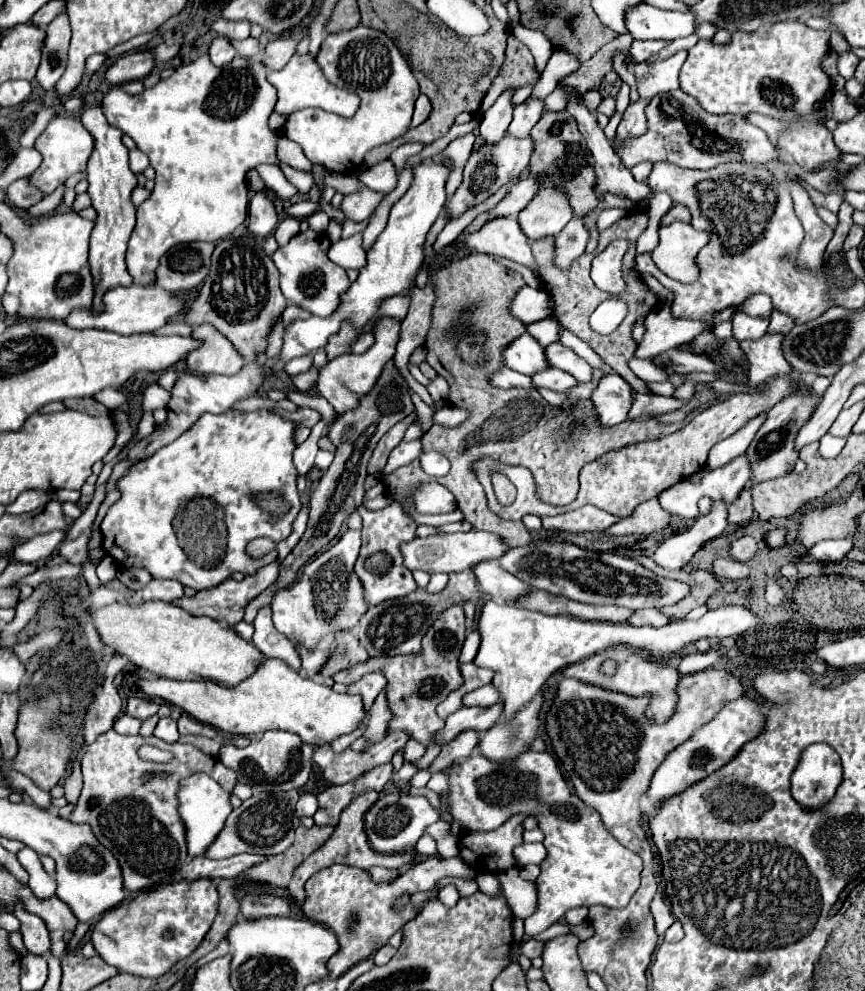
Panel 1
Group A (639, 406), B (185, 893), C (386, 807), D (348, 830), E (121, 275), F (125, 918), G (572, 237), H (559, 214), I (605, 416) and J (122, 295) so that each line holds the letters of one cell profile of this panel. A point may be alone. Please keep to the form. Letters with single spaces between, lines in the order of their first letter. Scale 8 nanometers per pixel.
A
B F
C
D
E
G
H
I
J

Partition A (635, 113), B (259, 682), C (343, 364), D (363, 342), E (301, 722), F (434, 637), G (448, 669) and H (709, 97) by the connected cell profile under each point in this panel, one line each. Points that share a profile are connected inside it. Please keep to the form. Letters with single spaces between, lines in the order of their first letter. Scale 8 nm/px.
A
B E
C
D
F G
H

